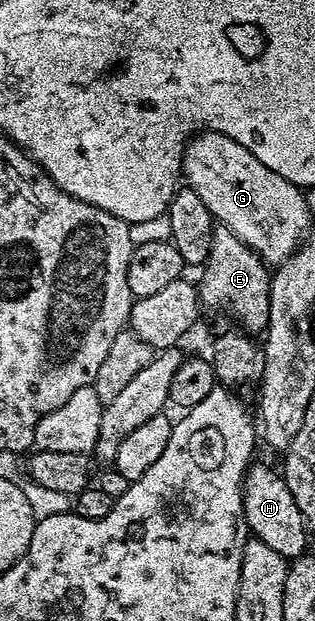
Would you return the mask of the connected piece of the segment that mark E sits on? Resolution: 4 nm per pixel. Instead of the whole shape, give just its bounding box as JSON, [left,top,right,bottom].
[198,228,270,335]

